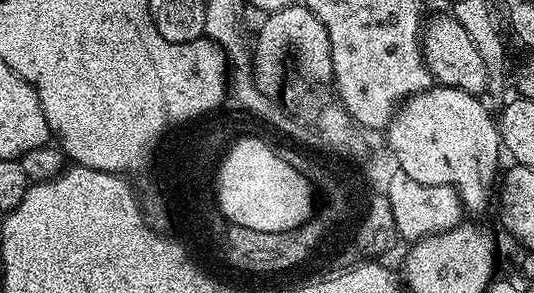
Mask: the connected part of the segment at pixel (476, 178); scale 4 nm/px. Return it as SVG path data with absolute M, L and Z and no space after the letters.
M434 85L428 91L405 100L397 108L387 128L387 146L397 150L400 174L406 174L422 185L452 186L461 198L466 212L483 210L489 203L489 194L492 191L494 194L499 168L502 166L501 159L503 160L501 133L494 116L492 119L488 110L490 111L490 108L478 96L463 93L463 89L440 85Z

